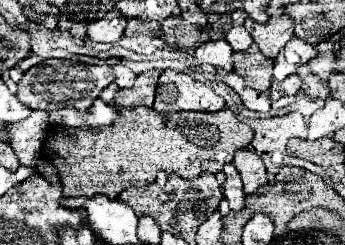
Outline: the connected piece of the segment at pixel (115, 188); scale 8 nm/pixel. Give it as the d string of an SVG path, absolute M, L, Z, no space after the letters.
M119 108L119 118L105 128L65 128L65 126L49 126L47 138L43 144L43 156L47 156L59 170L63 196L73 198L91 198L103 194L107 198L117 198L129 186L145 186L157 178L159 170L167 174L175 172L185 180L197 178L201 172L221 172L225 164L233 162L233 154L239 148L245 148L253 140L253 130L239 122L239 118L223 108L219 112L175 112L163 124L161 114L153 108Z

